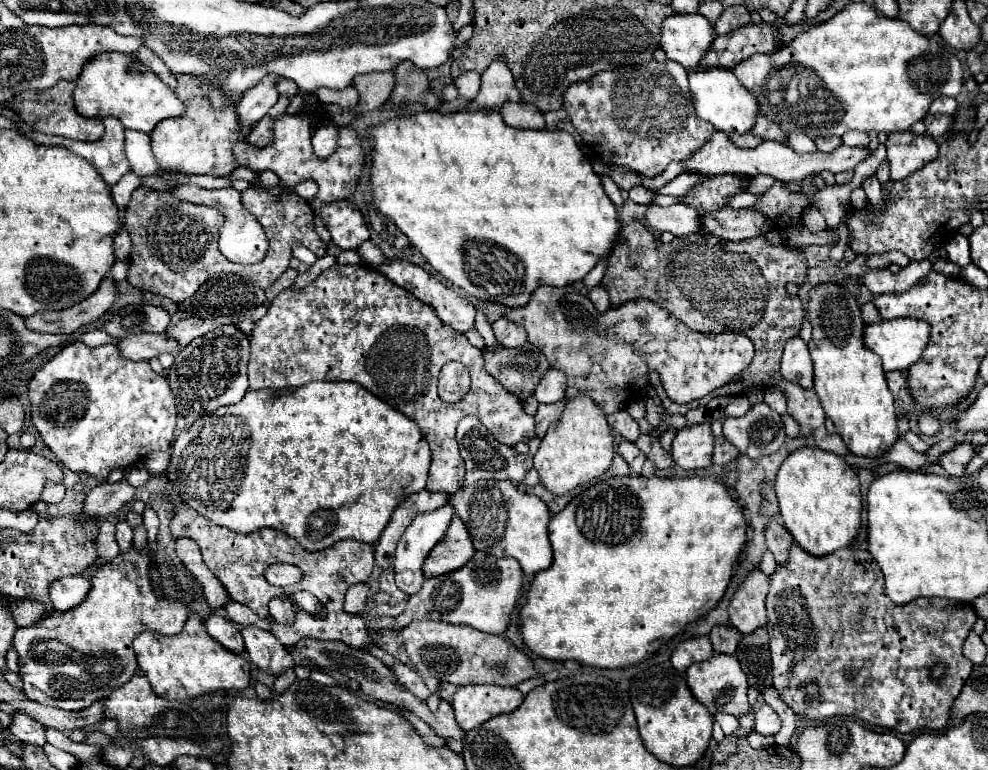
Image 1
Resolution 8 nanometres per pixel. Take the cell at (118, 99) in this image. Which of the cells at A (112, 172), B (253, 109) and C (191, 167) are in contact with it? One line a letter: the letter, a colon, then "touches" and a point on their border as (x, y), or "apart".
A: touches (117, 119)
B: apart
C: touches (173, 117)

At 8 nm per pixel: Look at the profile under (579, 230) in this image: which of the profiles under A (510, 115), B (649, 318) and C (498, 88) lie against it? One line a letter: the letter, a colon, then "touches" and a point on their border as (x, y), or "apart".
A: touches (517, 128)
B: touches (535, 290)
C: touches (490, 108)

